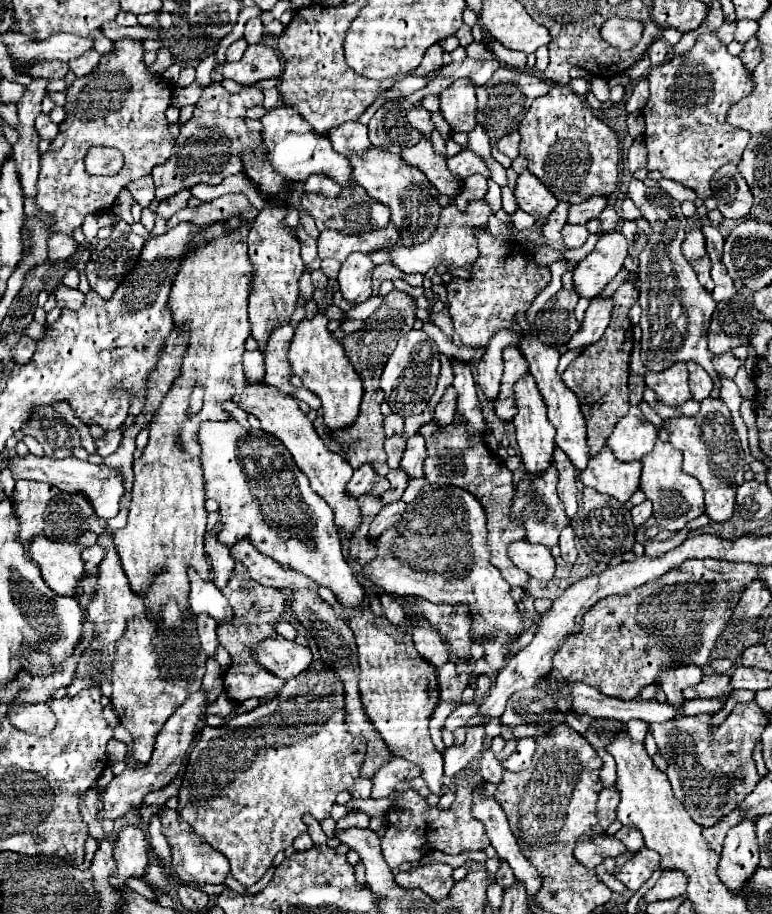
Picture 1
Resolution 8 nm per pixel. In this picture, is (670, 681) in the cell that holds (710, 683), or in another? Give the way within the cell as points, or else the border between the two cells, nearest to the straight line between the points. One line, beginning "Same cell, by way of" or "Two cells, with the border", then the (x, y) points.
Two cells, with the border (686, 699), (683, 698), (682, 691), (685, 688), (697, 686), (697, 684), (701, 682), (701, 678), (704, 676), (704, 672)

